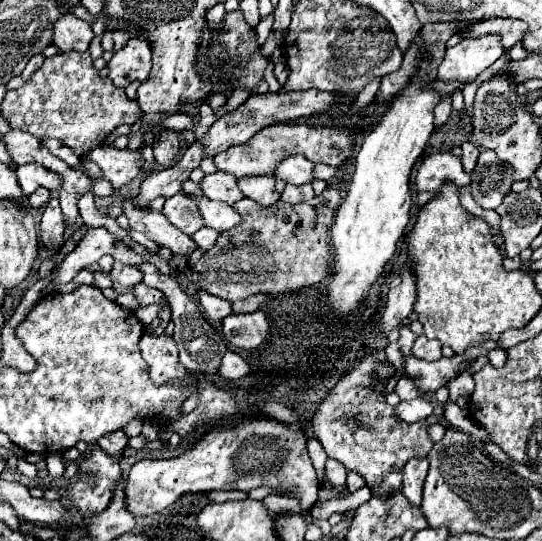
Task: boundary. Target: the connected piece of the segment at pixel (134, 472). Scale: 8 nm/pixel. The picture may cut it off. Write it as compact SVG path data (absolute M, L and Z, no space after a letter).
M266 417L246 419L236 425L216 425L190 451L178 457L138 461L128 475L126 503L134 515L152 515L186 493L212 489L250 491L252 487L270 487L284 497L294 497L304 511L314 507L320 483L308 457L304 429Z

